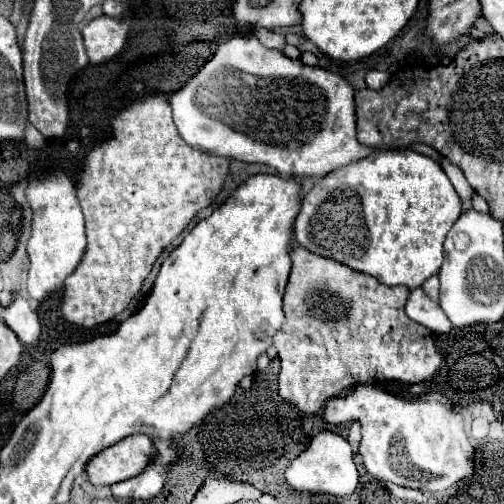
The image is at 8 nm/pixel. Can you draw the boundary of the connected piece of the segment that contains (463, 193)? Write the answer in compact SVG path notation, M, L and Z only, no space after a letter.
M442 158L440 162L442 162L442 168L444 168L446 176L450 178L450 182L452 182L452 185L460 198L462 200L470 200L474 191L464 174L462 174L462 170L460 170L456 164L450 164L450 160L446 160L446 158Z

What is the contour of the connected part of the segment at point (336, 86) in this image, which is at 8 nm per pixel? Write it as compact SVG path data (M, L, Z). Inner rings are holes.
M234 36L220 44L212 60L208 60L208 64L202 66L202 70L198 70L182 90L170 96L170 104L174 110L174 124L190 146L214 156L268 164L276 168L280 176L290 176L294 180L322 178L324 174L366 158L372 152L396 149L368 148L356 140L354 88L350 80L336 72L306 66L300 60L290 60L280 50L262 46L256 36ZM238 72L270 78L276 86L238 86Z

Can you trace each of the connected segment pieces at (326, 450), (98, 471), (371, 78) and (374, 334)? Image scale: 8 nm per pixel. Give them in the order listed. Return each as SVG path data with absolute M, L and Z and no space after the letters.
M320 432L314 436L314 440L308 444L306 452L292 460L292 464L286 468L286 480L294 490L306 490L310 494L334 494L334 496L348 496L356 490L358 484L358 472L352 462L352 448L350 444L334 434L334 432Z
M138 434L120 440L118 444L98 452L98 456L86 464L88 480L94 486L112 486L114 482L138 476L146 468L152 452L154 444L150 436Z
M370 70L368 74L366 74L366 86L370 88L370 90L380 90L382 86L386 86L388 84L388 80L390 80L390 74L388 72L378 72L378 70Z
M300 246L290 250L290 260L292 268L284 292L286 320L274 334L274 346L282 362L278 386L284 400L296 404L306 414L316 414L324 408L324 402L354 384L374 384L384 380L418 384L432 378L442 362L442 356L434 346L432 334L424 326L410 320L404 312L410 290L404 286L386 286L368 274L356 272L330 258L316 256Z

